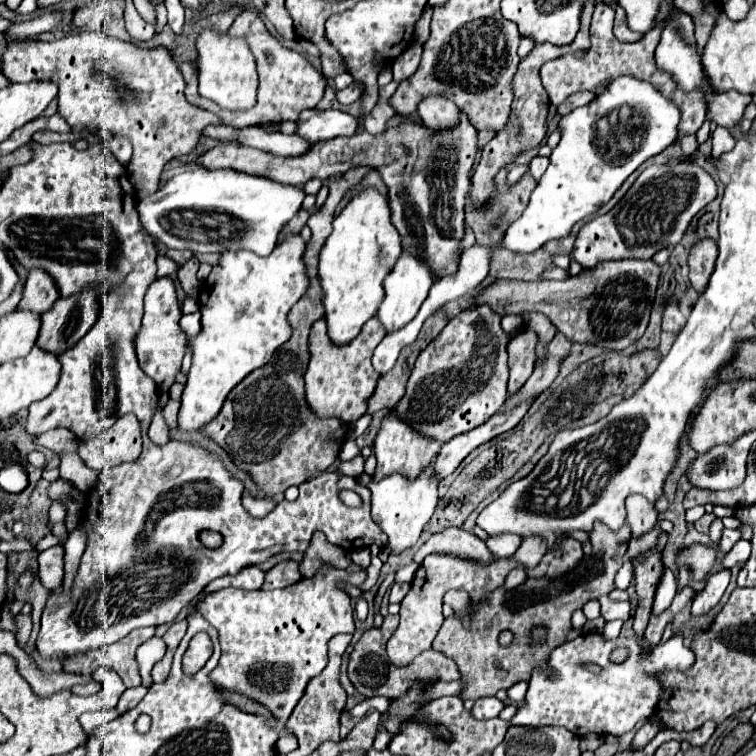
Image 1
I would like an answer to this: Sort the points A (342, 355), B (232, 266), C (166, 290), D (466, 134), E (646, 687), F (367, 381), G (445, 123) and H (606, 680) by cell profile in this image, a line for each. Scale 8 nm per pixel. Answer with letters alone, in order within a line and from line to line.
A F
B
C
D
E H
G

